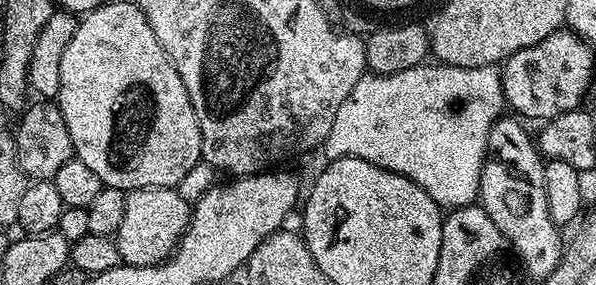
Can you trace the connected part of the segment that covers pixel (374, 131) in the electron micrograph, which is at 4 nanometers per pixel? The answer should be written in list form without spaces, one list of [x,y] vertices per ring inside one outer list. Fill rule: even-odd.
[[[425,62],[418,65],[417,68],[402,70],[398,74],[386,74],[385,76],[365,74],[358,82],[358,86],[354,86],[354,90],[350,90],[350,98],[346,98],[346,102],[342,102],[342,106],[338,106],[338,115],[334,118],[334,126],[330,126],[330,134],[324,139],[322,152],[328,155],[329,161],[343,156],[353,156],[362,158],[366,162],[374,162],[374,166],[382,166],[394,174],[402,174],[406,178],[410,178],[410,182],[422,186],[422,190],[426,190],[426,194],[430,194],[430,198],[434,198],[434,202],[439,204],[441,209],[466,208],[480,195],[480,171],[484,165],[484,155],[488,152],[488,135],[494,122],[500,119],[505,108],[502,72],[496,66],[459,68],[443,62]]]

